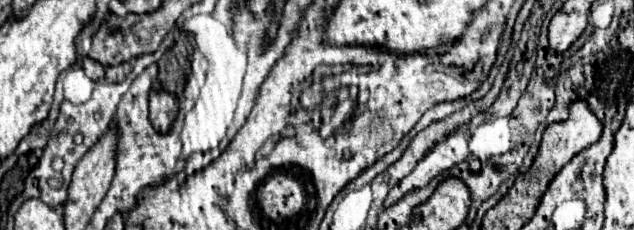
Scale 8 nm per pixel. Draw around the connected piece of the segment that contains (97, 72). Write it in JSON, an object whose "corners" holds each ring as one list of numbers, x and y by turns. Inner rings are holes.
{"corners":[[84,57,84,71,92,81,100,81,104,77,104,67,100,63,96,63,94,59]]}

